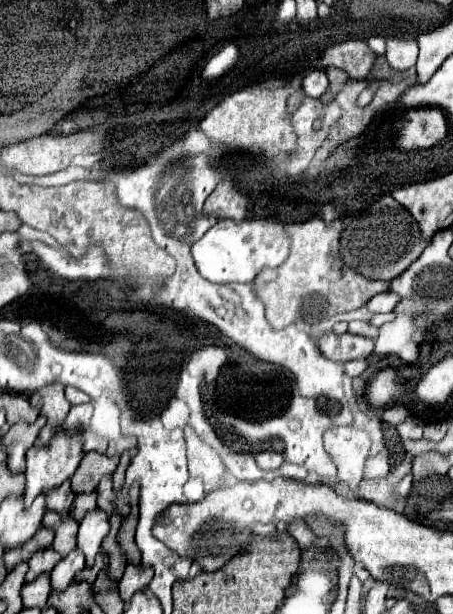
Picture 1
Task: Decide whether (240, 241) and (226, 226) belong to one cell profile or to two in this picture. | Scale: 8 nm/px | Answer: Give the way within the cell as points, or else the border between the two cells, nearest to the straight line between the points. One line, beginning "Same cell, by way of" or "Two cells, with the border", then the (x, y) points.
Same cell, by way of (232, 232)

